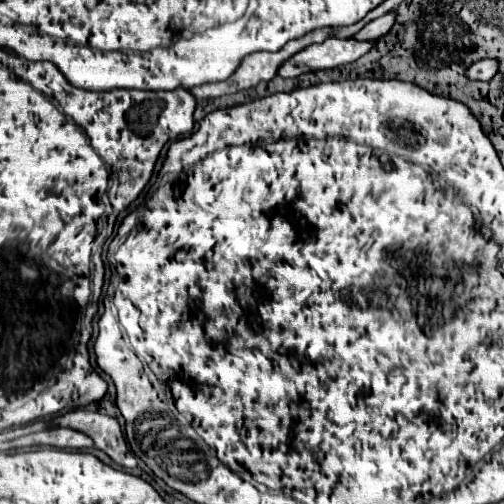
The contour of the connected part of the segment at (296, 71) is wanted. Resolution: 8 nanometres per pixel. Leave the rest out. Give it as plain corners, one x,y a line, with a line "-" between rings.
328,37
320,45
310,45
296,53
294,57
286,59
280,65
278,75
284,79
298,77
308,71
320,71
320,69
334,69
346,63
354,63
364,53
370,51
374,41
354,41
354,39
334,39

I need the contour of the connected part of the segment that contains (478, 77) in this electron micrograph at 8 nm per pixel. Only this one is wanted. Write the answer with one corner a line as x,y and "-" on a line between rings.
482,59
466,69
466,77
472,81
490,81
498,73
498,61

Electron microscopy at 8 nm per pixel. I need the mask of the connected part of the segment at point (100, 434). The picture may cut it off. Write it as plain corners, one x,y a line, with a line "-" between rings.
74,409
64,415
58,415
54,419
54,425
86,433
88,437
92,437
98,449
102,449
112,461
124,468
134,469
138,466
138,459
129,449
124,433
114,417
86,409

